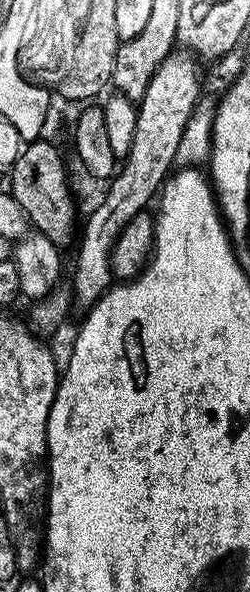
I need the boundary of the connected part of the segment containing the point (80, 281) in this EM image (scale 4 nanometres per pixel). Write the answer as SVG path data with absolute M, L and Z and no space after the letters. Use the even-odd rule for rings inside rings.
M181 48L174 49L173 53L167 56L167 60L159 64L155 76L151 76L151 84L147 84L147 92L143 92L141 101L136 103L135 140L131 140L131 152L120 163L119 169L108 183L109 191L102 196L101 203L90 212L89 219L86 222L84 219L79 230L79 241L75 246L77 263L73 266L71 293L73 306L81 309L81 312L88 312L105 295L109 287L114 285L115 279L111 272L111 252L119 232L127 228L131 216L142 213L148 207L145 205L149 201L152 203L158 197L161 187L165 185L174 169L175 152L179 152L179 139L183 137L183 128L187 128L187 120L191 120L193 105L198 102L203 93L201 78L197 75L201 69L203 69L202 63L194 55Z

